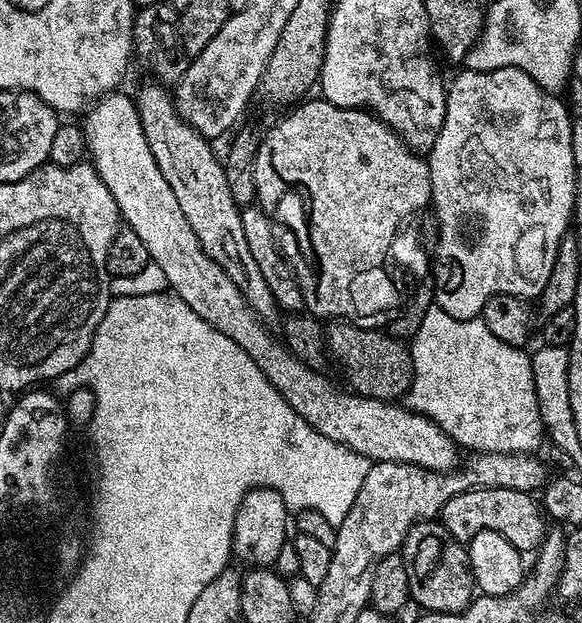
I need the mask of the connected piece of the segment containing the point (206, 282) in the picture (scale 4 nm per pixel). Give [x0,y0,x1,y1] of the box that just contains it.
[82,93,460,472]

